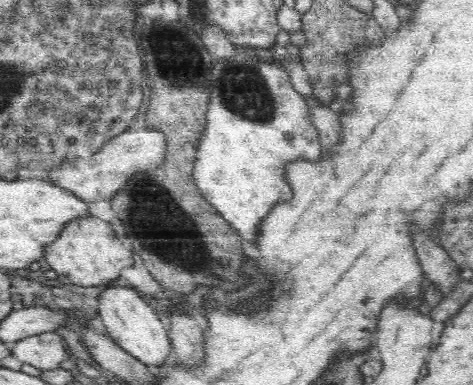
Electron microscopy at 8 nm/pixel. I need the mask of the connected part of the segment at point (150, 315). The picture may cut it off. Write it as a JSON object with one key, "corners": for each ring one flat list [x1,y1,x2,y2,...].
{"corners":[[110,286,100,293,98,298,98,323,105,329,107,335,114,340,120,349,144,365,155,367,167,363,171,353,171,339,156,315,154,308,151,308,134,288]]}

